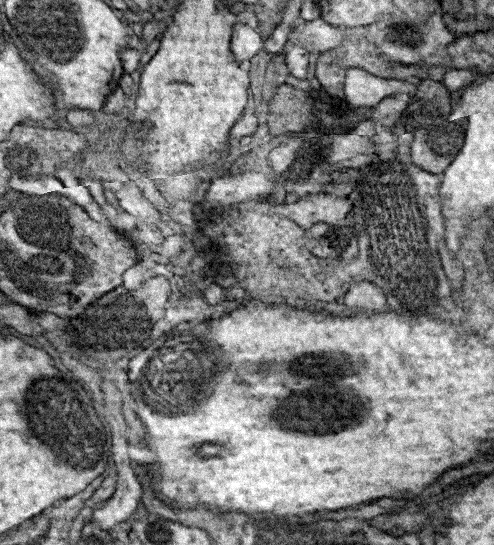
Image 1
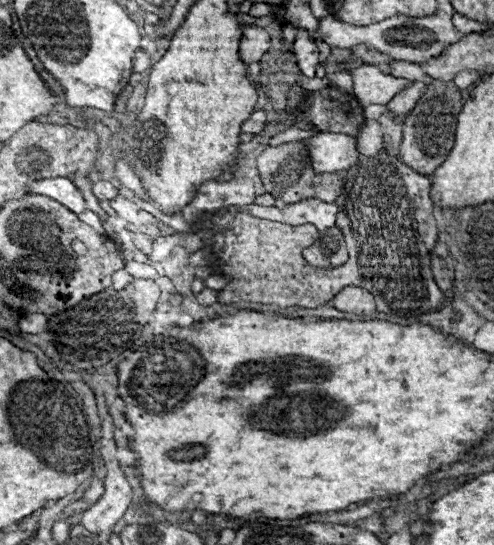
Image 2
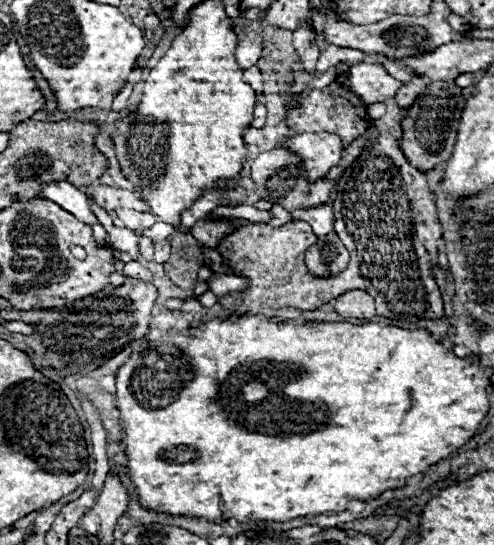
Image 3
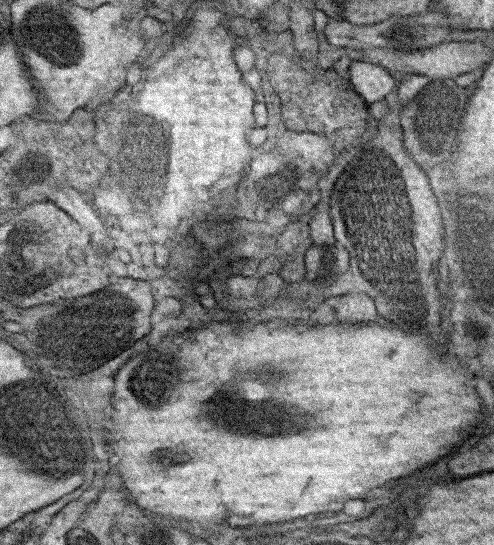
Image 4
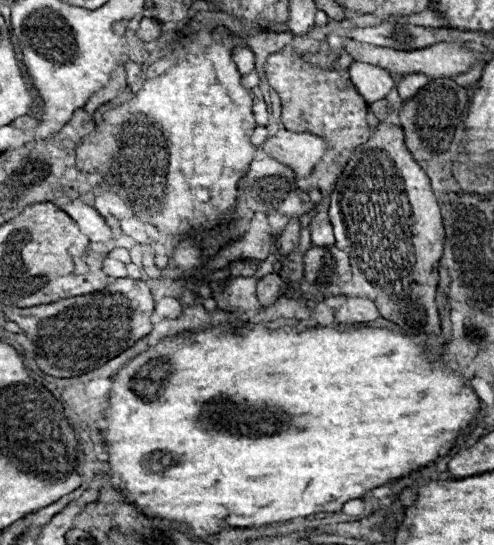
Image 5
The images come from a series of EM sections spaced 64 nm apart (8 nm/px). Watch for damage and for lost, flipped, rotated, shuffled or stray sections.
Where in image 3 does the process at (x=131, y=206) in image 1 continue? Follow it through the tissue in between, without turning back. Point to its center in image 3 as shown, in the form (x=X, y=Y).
(x=134, y=220)

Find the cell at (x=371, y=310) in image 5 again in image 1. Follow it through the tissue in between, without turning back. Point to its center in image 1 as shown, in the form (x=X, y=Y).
(x=362, y=294)

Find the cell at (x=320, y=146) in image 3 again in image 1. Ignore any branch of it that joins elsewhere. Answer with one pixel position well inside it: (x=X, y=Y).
(x=357, y=150)

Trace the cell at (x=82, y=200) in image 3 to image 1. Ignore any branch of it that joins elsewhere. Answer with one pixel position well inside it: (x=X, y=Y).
(x=46, y=185)

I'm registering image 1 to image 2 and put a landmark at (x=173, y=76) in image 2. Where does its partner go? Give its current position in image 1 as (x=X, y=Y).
(x=163, y=77)

